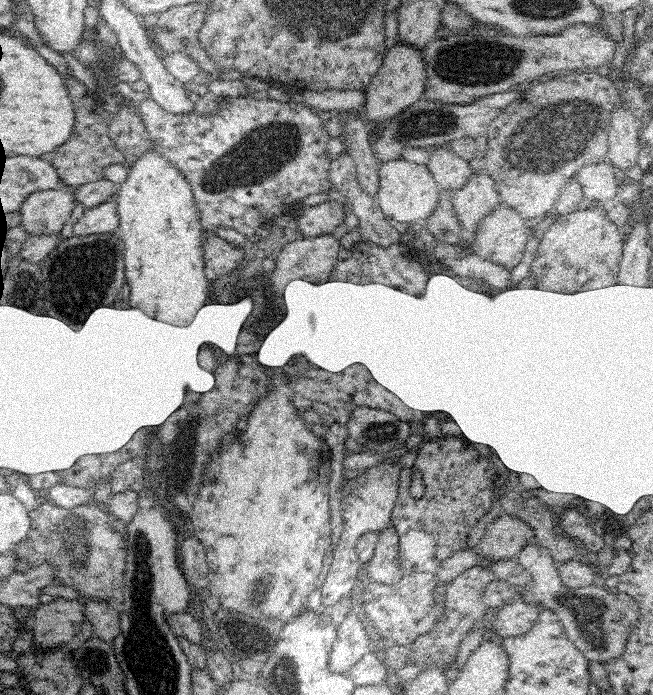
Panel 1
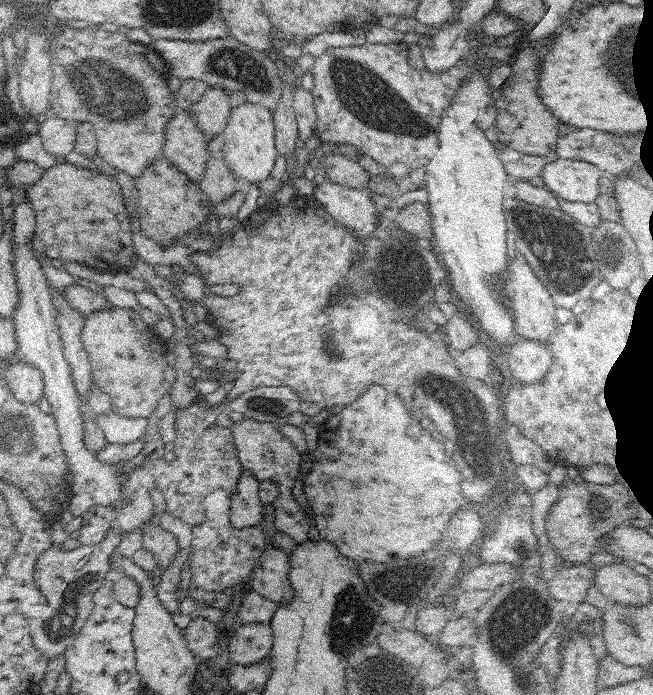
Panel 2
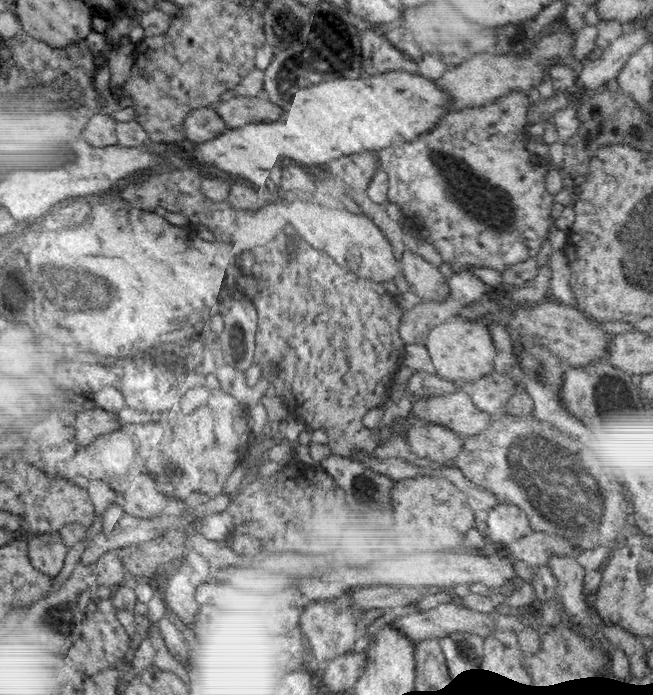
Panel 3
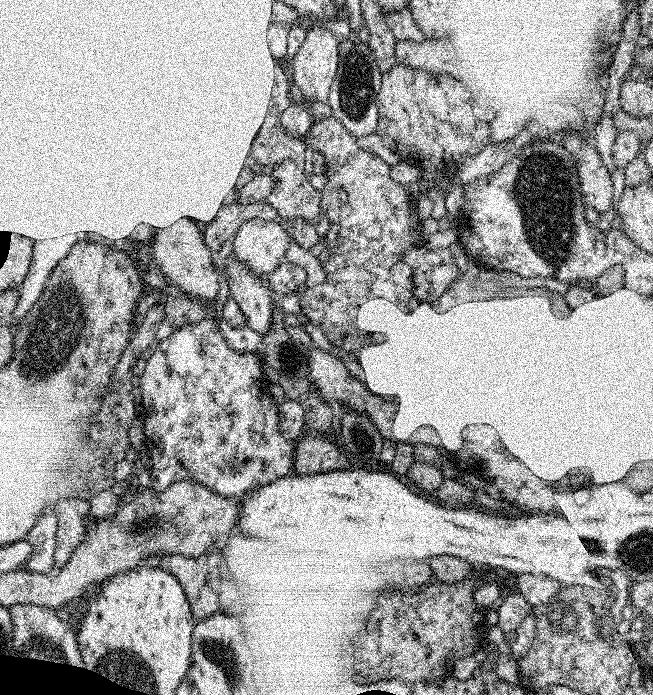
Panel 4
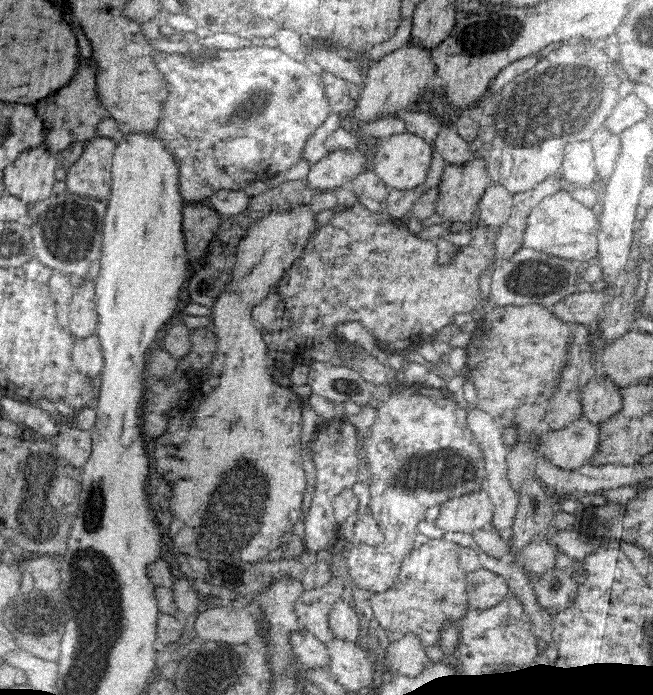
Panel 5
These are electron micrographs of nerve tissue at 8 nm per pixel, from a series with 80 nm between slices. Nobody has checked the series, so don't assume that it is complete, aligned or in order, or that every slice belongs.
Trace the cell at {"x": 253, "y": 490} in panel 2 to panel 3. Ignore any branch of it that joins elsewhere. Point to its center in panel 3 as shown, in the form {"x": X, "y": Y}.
{"x": 92, "y": 422}

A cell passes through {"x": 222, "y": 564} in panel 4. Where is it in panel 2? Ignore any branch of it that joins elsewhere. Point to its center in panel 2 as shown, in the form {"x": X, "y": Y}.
{"x": 527, "y": 125}

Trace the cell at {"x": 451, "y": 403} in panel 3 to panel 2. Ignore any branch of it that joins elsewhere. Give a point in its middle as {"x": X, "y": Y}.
{"x": 181, "y": 143}

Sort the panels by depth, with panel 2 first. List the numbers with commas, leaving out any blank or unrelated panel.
2, 1, 3, 5, 4

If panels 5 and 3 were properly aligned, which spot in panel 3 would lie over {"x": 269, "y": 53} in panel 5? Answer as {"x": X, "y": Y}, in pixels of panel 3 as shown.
{"x": 546, "y": 207}

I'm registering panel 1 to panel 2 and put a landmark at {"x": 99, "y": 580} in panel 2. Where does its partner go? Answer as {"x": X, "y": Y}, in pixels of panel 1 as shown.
{"x": 550, "y": 600}

